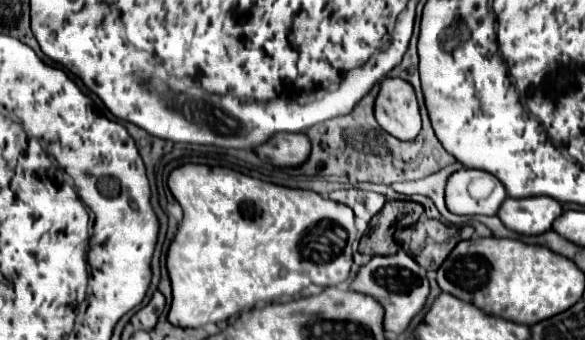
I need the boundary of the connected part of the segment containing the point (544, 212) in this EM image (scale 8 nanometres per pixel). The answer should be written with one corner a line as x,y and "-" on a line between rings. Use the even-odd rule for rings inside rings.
506,197
504,205
498,209
498,219
512,231
522,235
540,235
552,227
552,221
562,213
562,205
552,197
526,197
526,199
514,199

